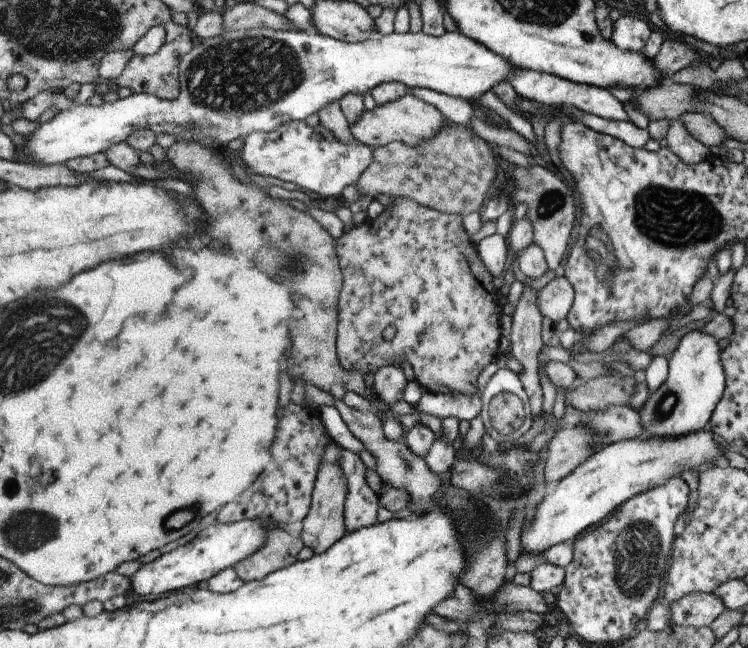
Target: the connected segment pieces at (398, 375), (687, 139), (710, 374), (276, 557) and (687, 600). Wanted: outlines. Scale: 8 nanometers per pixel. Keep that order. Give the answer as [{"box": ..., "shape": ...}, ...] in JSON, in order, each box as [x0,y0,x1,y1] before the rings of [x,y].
[{"box":[373,366,411,406],"shape":[[[403,366],[383,368],[373,378],[373,388],[375,388],[377,396],[389,406],[397,404],[399,400],[405,400],[405,392],[407,392],[409,384],[411,384],[411,380]]]},{"box":[665,118,711,166],"shape":[[[677,118],[675,122],[671,122],[669,130],[665,132],[665,144],[667,148],[679,156],[687,166],[695,166],[695,164],[701,164],[705,160],[711,158],[711,152],[707,146],[699,144],[683,126],[683,122]]]},{"box":[639,330,725,438],"shape":[[[703,330],[685,334],[677,350],[667,360],[669,374],[665,382],[659,386],[657,392],[649,396],[649,400],[643,404],[643,410],[639,412],[639,422],[643,426],[641,438],[679,438],[703,430],[725,392],[725,370],[721,366],[721,350],[717,348],[717,340],[711,334]]]},{"box":[235,528,305,582],"shape":[[[271,528],[267,546],[255,556],[243,560],[235,568],[245,582],[263,582],[267,576],[297,564],[299,558],[295,556],[303,550],[303,546],[305,546],[303,538],[291,538],[287,532]]]},{"box":[671,594,727,628],"shape":[[[689,594],[671,606],[671,624],[673,626],[695,626],[709,628],[709,624],[723,612],[727,606],[715,594]]]}]

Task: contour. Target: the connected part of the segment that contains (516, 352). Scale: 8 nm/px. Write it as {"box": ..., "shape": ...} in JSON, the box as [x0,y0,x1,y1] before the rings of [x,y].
{"box":[509,286,543,418],"shape":[[[529,286],[523,288],[523,294],[521,294],[517,306],[515,306],[515,314],[511,316],[513,324],[511,324],[511,332],[509,332],[511,358],[519,360],[521,366],[523,366],[523,372],[519,374],[519,380],[521,380],[521,384],[523,384],[527,396],[529,396],[529,406],[531,406],[533,418],[541,412],[541,402],[543,402],[541,388],[539,388],[539,370],[537,370],[537,362],[539,362],[537,356],[539,356],[539,352],[543,348],[543,344],[541,344],[541,318],[543,318],[543,314],[541,314],[539,304],[537,304],[537,294],[539,292],[529,288]]]}

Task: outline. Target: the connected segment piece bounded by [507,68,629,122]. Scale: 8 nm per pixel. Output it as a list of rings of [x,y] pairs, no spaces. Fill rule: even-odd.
[[[515,70],[511,74],[511,78],[507,80],[511,84],[511,88],[515,90],[515,94],[519,98],[529,98],[537,104],[545,104],[545,106],[553,106],[553,108],[561,108],[561,106],[573,106],[585,114],[591,116],[599,116],[603,120],[611,120],[611,122],[629,122],[629,116],[623,110],[623,104],[611,94],[611,90],[607,88],[597,88],[597,86],[583,86],[577,82],[569,82],[561,76],[551,76],[551,74],[543,74],[543,72],[533,72],[533,70]]]

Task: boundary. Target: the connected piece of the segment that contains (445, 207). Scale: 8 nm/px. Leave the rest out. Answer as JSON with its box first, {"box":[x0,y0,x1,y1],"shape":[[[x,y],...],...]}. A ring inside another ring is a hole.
{"box":[357,122,497,216],"shape":[[[449,122],[447,128],[443,128],[441,134],[437,134],[433,140],[423,140],[423,144],[411,146],[405,142],[391,142],[385,148],[375,150],[375,162],[357,182],[357,190],[361,196],[379,196],[387,194],[395,198],[409,198],[417,200],[425,208],[445,212],[449,216],[467,216],[471,212],[479,212],[487,198],[487,188],[491,192],[497,176],[497,152],[489,148],[489,142],[473,134],[471,126],[455,126]]]}

